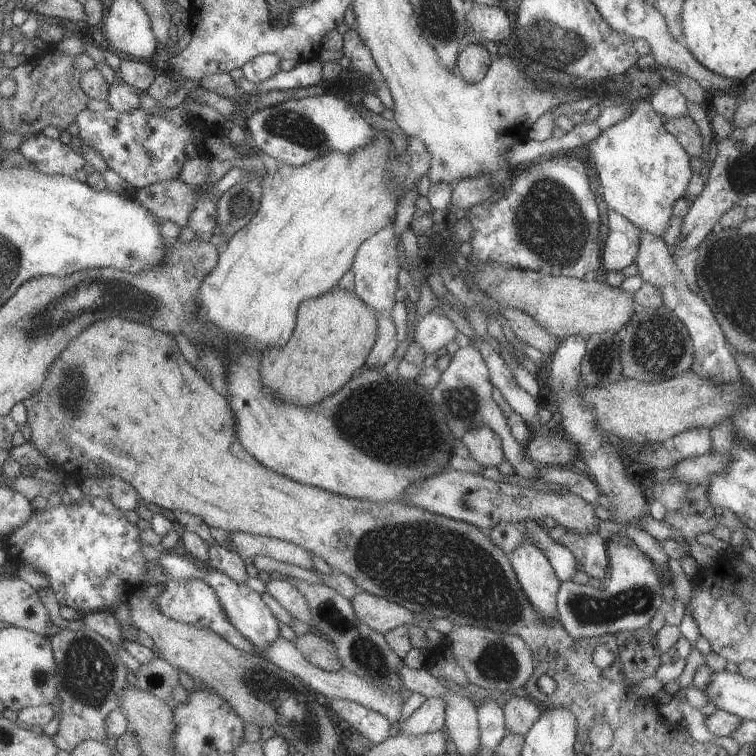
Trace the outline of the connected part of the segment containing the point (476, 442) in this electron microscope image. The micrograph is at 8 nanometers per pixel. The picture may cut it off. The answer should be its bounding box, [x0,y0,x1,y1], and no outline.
[462,426,505,469]

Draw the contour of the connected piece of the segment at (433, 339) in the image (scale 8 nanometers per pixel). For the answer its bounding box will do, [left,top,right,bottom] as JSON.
[413,309,458,354]

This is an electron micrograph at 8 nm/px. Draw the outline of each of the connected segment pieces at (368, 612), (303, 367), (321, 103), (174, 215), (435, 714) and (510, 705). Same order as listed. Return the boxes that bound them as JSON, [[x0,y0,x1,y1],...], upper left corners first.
[[351,591,418,635],[260,289,378,406],[244,94,376,166],[131,178,196,227],[400,698,446,736],[503,696,544,736]]

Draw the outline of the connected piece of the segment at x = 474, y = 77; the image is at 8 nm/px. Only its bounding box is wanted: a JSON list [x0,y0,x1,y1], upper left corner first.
[457,43,492,83]

